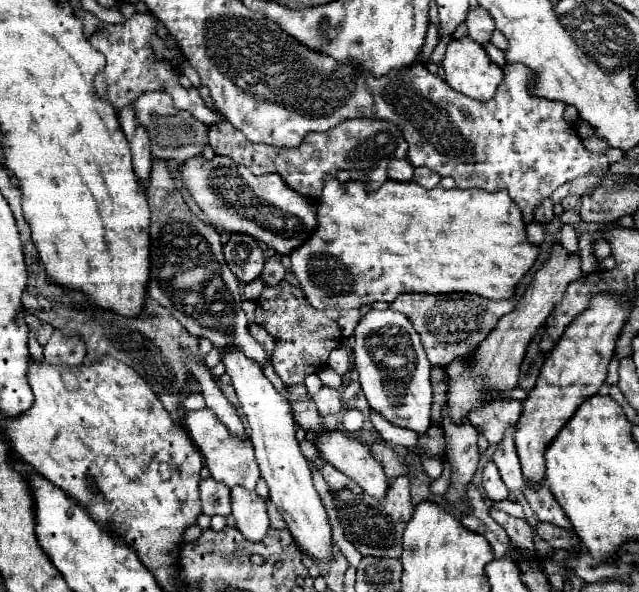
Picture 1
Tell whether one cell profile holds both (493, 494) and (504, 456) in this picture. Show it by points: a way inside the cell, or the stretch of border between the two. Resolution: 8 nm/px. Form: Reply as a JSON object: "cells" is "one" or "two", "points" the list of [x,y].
{"cells":"two","points":[[493,460],[495,462],[495,465],[498,467],[500,476],[502,477],[504,484],[507,486],[507,489],[511,493]]}

